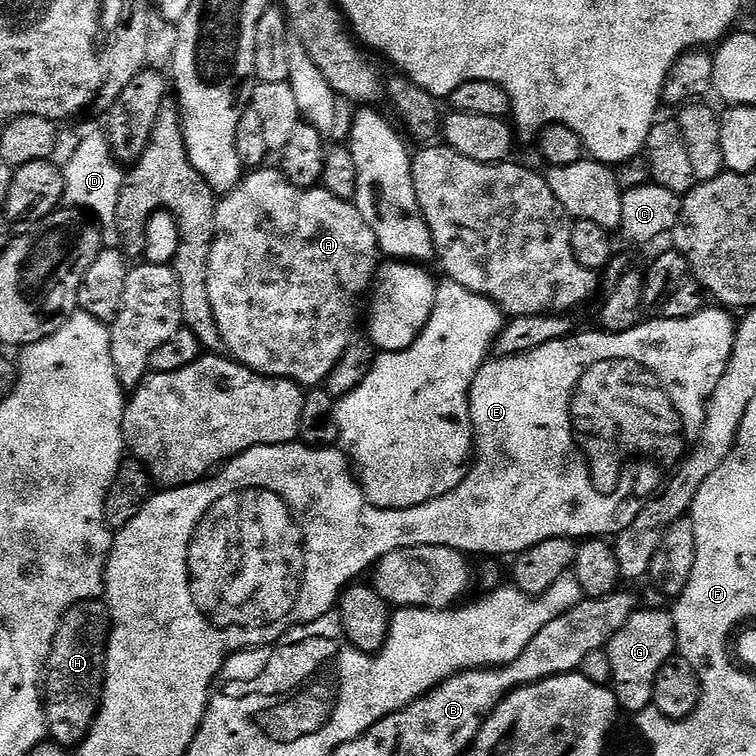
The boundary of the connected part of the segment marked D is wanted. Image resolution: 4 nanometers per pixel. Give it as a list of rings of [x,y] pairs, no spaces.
[[[103,134],[88,135],[71,154],[64,173],[64,201],[69,207],[76,207],[90,213],[101,226],[103,244],[106,248],[120,248],[121,240],[115,226],[116,206],[124,184],[123,167],[110,148],[107,137]]]

